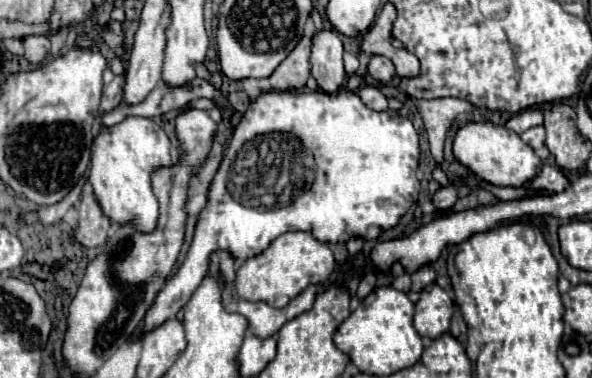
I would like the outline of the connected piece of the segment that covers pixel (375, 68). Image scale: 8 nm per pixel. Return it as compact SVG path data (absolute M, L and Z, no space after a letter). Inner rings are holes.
M382 55L372 57L372 61L368 63L368 73L380 83L390 83L396 77L394 63L388 57L382 57Z

